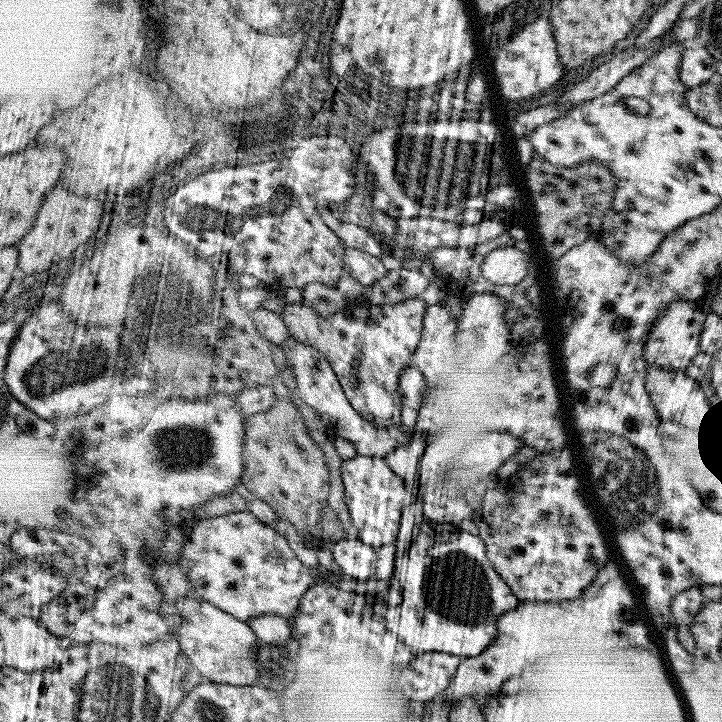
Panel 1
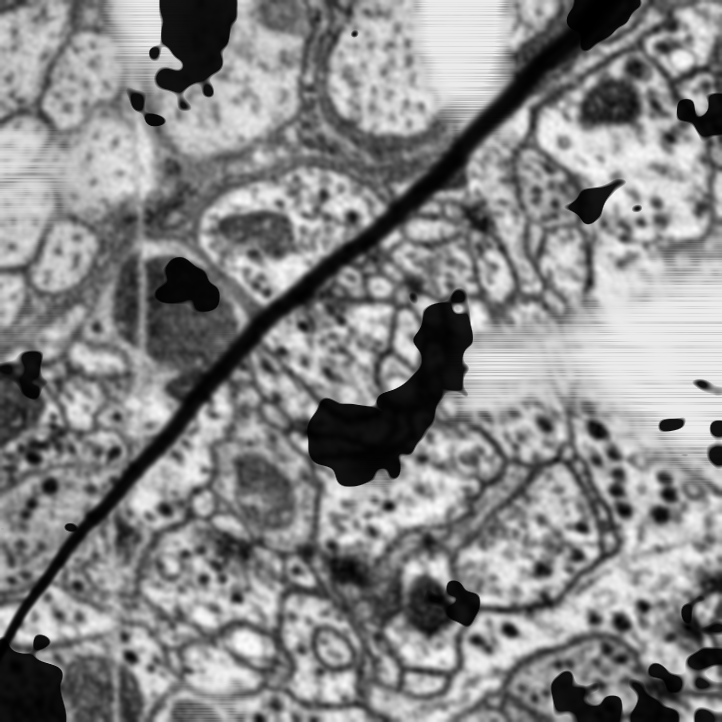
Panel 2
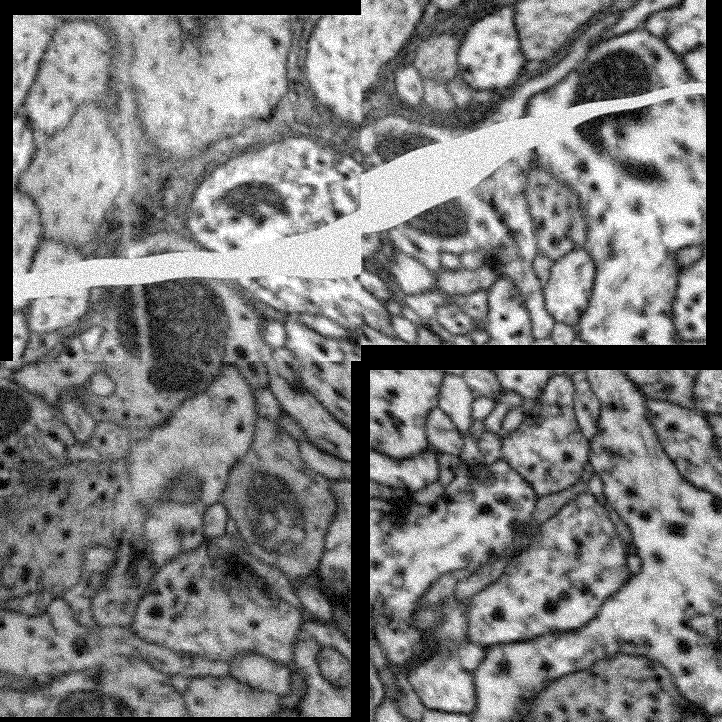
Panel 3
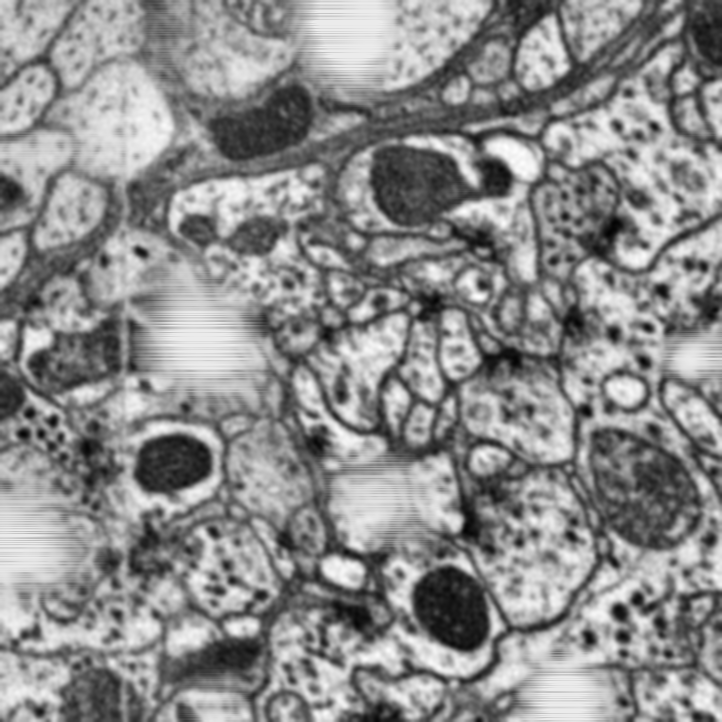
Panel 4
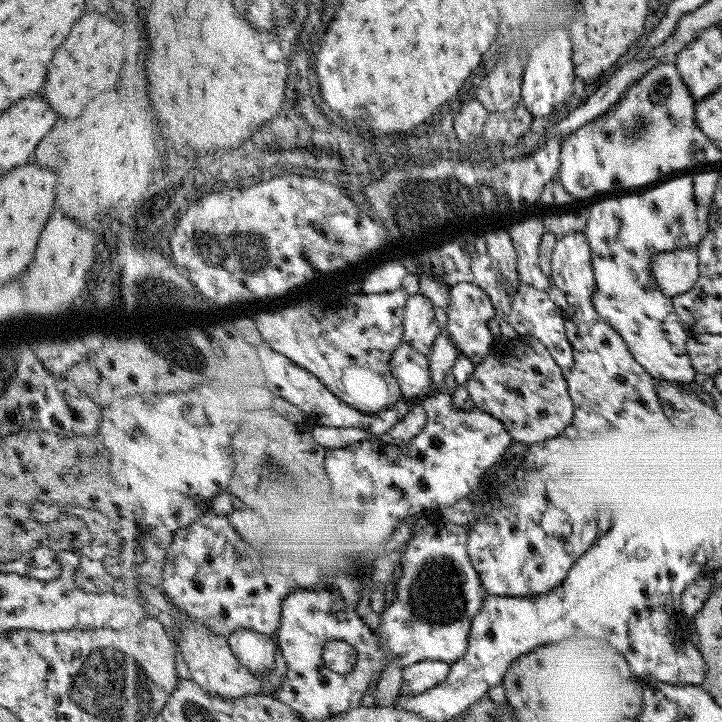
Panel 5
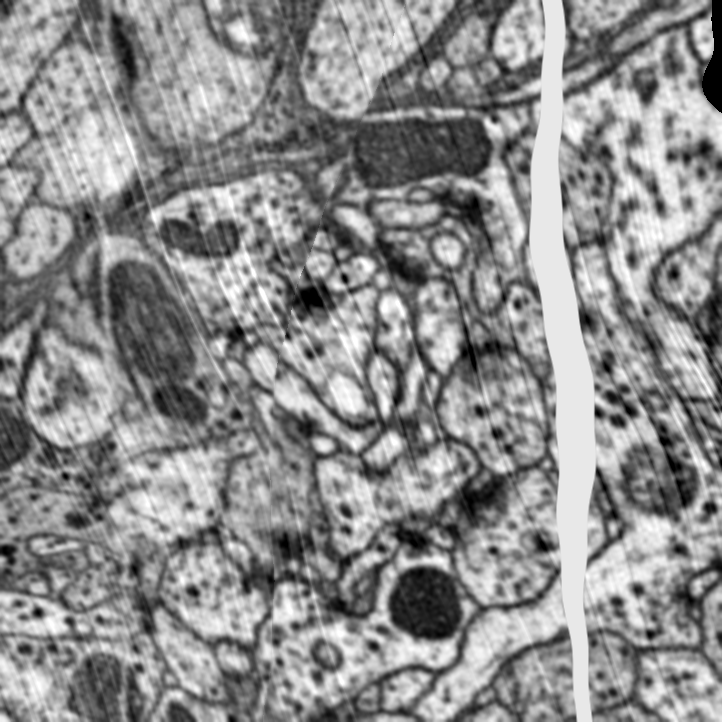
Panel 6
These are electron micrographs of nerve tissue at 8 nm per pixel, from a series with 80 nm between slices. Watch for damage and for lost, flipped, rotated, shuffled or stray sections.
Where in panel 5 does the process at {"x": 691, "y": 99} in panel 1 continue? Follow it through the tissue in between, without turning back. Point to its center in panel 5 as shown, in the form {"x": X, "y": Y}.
{"x": 718, "y": 114}

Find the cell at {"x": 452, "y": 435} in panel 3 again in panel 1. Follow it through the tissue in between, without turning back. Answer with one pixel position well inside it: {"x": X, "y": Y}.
{"x": 414, "y": 387}

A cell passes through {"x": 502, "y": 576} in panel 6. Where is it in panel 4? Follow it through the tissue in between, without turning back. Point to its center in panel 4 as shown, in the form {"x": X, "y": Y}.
{"x": 531, "y": 537}

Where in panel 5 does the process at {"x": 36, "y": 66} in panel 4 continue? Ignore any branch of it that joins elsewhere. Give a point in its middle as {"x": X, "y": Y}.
{"x": 18, "y": 131}

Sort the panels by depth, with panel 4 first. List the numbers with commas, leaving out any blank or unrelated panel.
4, 1, 6, 5, 2, 3

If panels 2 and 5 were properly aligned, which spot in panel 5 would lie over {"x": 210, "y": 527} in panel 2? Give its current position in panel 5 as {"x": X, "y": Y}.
{"x": 225, "y": 530}

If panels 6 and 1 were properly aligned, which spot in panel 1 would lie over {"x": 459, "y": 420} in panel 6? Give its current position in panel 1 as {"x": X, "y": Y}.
{"x": 500, "y": 410}

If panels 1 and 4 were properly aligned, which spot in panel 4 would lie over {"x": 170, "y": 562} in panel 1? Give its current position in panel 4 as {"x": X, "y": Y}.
{"x": 157, "y": 569}

